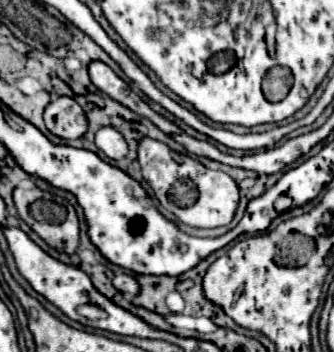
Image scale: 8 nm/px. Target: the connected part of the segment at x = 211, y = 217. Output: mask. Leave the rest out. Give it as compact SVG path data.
M144 138L138 148L138 160L144 180L152 186L158 202L184 224L196 228L228 225L238 207L240 194L236 182L222 170L210 170L198 160L170 150L166 144Z

